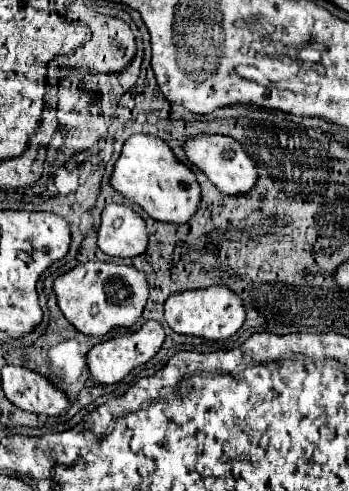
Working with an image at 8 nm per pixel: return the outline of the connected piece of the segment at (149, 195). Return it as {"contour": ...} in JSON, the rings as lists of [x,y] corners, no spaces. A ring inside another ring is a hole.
{"contour":[[[135,134],[125,142],[111,184],[159,222],[185,224],[197,212],[201,202],[201,186],[195,172],[185,162],[177,162],[165,140],[147,134]]]}

